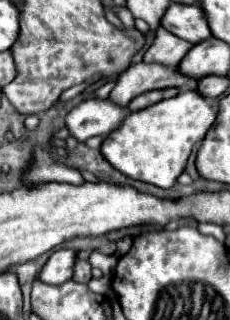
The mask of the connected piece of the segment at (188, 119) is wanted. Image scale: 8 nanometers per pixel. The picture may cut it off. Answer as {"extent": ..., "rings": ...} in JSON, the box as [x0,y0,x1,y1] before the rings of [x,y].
{"extent":[101,90,213,188],"rings":[[[187,90],[145,110],[129,112],[119,128],[103,140],[101,154],[115,170],[133,180],[149,182],[159,188],[171,188],[187,164],[193,142],[201,142],[213,122],[213,108],[195,90]]]}

